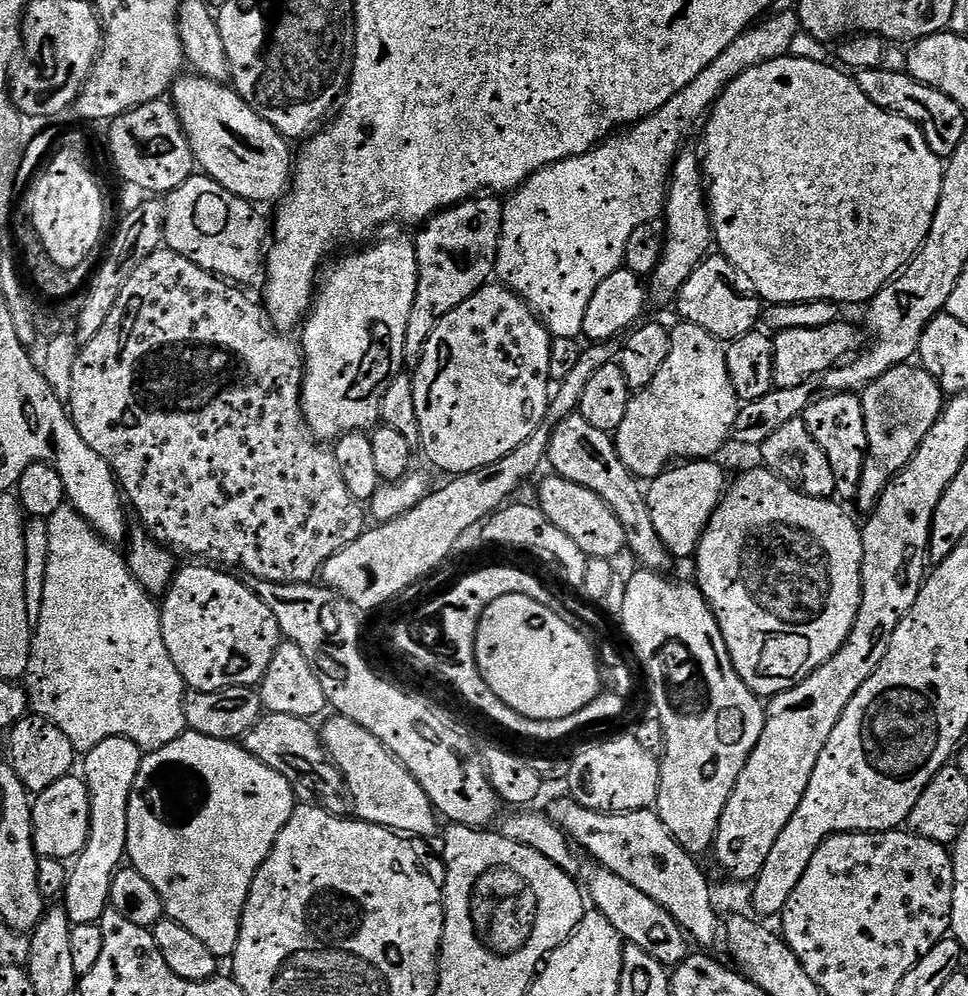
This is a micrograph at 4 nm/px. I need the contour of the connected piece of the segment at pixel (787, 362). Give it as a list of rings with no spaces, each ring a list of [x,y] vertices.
[[[837,322],[830,326],[818,326],[806,330],[786,330],[775,333],[774,385],[778,388],[793,388],[815,381],[820,373],[835,368],[855,357],[861,351],[860,332],[852,324]]]

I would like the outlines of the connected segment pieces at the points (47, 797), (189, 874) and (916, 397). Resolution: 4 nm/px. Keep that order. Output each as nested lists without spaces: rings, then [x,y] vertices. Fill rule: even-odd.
[[[83,775],[58,778],[54,786],[35,793],[32,802],[32,825],[37,856],[46,860],[72,862],[87,844],[90,834],[91,796]]]
[[[185,730],[176,740],[164,745],[157,752],[147,753],[143,757],[137,774],[135,791],[129,796],[126,856],[131,867],[136,868],[138,874],[142,874],[142,878],[146,878],[146,882],[150,882],[150,886],[154,886],[154,890],[158,890],[164,903],[164,914],[167,919],[178,922],[186,930],[190,930],[190,934],[194,934],[194,938],[200,939],[208,947],[210,954],[214,954],[217,958],[230,958],[238,946],[238,934],[242,926],[242,914],[248,901],[250,886],[254,882],[262,862],[266,862],[282,826],[286,826],[290,814],[296,807],[298,807],[296,794],[293,792],[290,782],[286,782],[286,778],[282,778],[282,774],[278,774],[278,770],[274,770],[268,764],[258,762],[258,758],[251,756],[239,743],[210,738],[206,734]]]
[[[911,363],[900,364],[894,370],[886,370],[882,378],[875,380],[862,393],[862,410],[866,422],[868,453],[862,466],[860,489],[855,507],[867,514],[875,508],[882,490],[910,462],[910,458],[922,446],[922,438],[930,434],[930,426],[938,422],[944,413],[946,397],[928,371]]]

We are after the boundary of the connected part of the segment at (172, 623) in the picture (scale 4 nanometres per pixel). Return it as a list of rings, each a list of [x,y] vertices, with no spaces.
[[[212,566],[204,567],[208,568],[181,567],[176,575],[173,576],[167,592],[165,592],[162,597],[162,603],[160,604],[160,621],[162,622],[162,638],[166,642],[166,650],[170,650],[170,658],[174,658],[174,666],[178,666],[178,674],[182,674],[185,685],[187,685],[191,691],[217,692],[223,688],[250,688],[259,685],[266,674],[266,670],[270,666],[270,658],[274,658],[274,654],[280,649],[282,643],[278,622],[274,618],[274,614],[270,614],[270,606],[266,606],[266,602],[262,602],[262,598],[258,598],[247,583],[243,584],[242,581],[235,580],[232,576],[227,576],[227,574],[232,575],[227,571],[217,570]]]

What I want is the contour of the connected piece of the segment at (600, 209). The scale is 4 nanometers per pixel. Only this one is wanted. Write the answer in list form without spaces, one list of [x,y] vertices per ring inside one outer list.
[[[799,11],[776,12],[734,38],[728,49],[714,58],[714,62],[710,62],[710,66],[706,66],[706,70],[702,70],[686,90],[678,90],[678,94],[674,94],[674,98],[670,98],[670,102],[666,102],[666,106],[653,116],[639,120],[627,130],[617,131],[586,154],[566,158],[529,176],[528,181],[511,193],[504,204],[495,270],[499,283],[511,288],[525,304],[531,306],[552,337],[577,339],[582,333],[582,318],[586,318],[586,306],[590,306],[594,290],[598,290],[610,274],[624,267],[630,234],[646,222],[661,219],[672,166],[685,147],[684,139],[696,123],[697,127],[707,117],[726,86],[730,86],[734,78],[746,74],[746,70],[754,70],[754,66],[774,62],[789,53],[794,58],[806,58],[806,62],[827,64],[830,60],[828,48],[825,41],[801,29]]]

